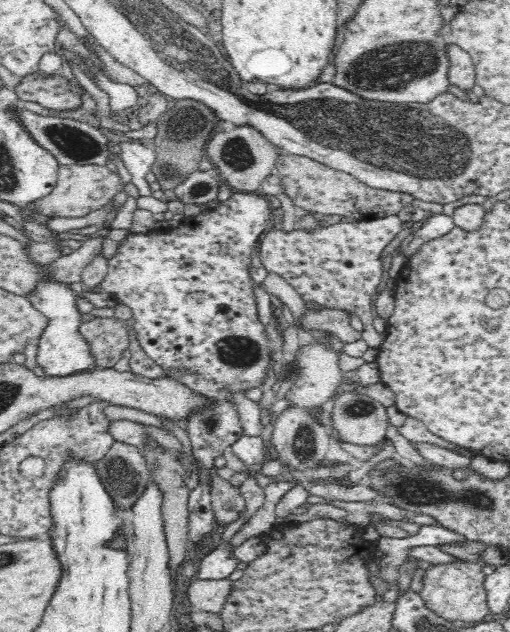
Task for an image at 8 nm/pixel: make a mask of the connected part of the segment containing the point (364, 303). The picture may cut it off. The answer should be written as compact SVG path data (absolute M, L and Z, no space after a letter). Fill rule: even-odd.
M385 215L375 219L361 218L361 222L323 226L313 233L305 233L301 229L289 233L273 229L261 237L259 257L267 272L273 271L284 277L304 301L315 301L347 312L355 311L363 324L360 337L368 347L377 350L385 341L387 333L375 330L371 306L379 283L383 281L382 273L387 264L387 260L381 261L381 252L396 233L401 231L400 223L401 220L396 215Z

